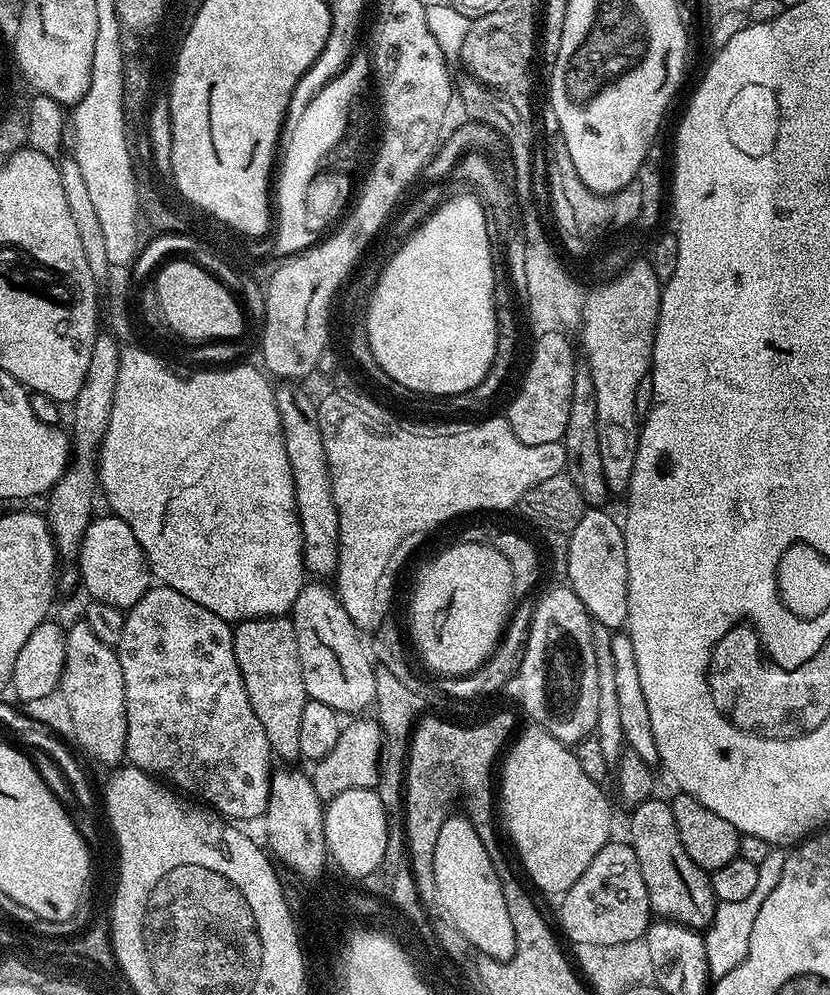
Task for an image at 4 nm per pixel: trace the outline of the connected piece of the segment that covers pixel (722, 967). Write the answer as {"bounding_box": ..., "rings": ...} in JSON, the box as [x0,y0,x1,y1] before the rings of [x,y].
{"bounding_box":[703,850,785,978],"rings":[[[772,850],[766,855],[759,864],[758,883],[747,898],[742,898],[742,902],[717,903],[716,912],[712,915],[712,923],[703,933],[709,977],[719,978],[730,974],[730,970],[734,970],[734,966],[738,966],[746,958],[750,950],[750,933],[754,930],[754,918],[758,918],[758,910],[762,910],[762,902],[766,902],[770,890],[778,886],[778,878],[782,878],[784,857],[785,853],[780,850]]]}

